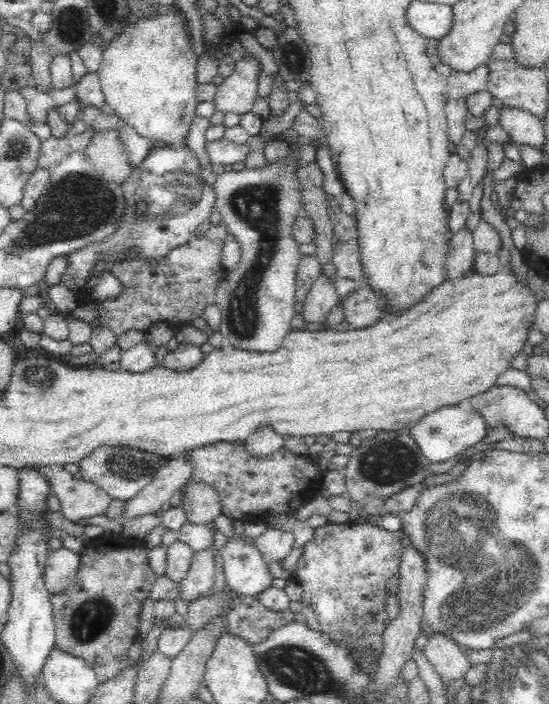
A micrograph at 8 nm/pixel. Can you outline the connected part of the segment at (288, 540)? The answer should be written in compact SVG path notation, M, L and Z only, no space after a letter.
M265 526L260 536L255 538L254 546L262 554L264 563L278 562L295 546L294 536L292 532L284 531L282 528Z

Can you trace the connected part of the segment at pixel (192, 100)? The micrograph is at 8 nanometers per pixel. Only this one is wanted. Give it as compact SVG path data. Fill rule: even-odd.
M158 6L158 14L154 18L142 17L133 26L120 34L112 44L103 50L99 75L105 103L120 119L130 124L136 132L152 141L162 140L171 142L171 147L186 145L188 127L192 119L196 118L198 100L196 99L197 62L192 42L188 41L189 27L183 22L184 13L179 7L164 9Z

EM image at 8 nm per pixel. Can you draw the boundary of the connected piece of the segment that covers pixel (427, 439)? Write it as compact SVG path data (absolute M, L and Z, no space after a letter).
M452 405L425 414L411 426L409 435L415 440L420 454L426 460L444 462L452 456L457 457L461 452L481 440L486 435L486 426L480 414L470 410L466 405Z

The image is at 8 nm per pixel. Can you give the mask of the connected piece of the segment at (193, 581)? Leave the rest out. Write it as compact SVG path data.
M215 548L202 550L193 555L193 560L186 577L180 584L180 600L190 604L194 600L210 593L216 581L214 565Z

